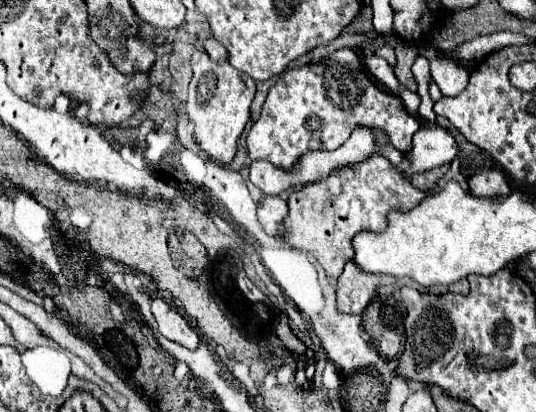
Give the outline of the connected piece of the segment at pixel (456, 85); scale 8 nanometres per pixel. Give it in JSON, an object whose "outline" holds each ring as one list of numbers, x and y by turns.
{"outline":[[433,47,419,49,419,53,431,61,431,77,439,85,439,89,445,97,455,97,467,87,469,73,465,69,457,67,449,59,439,59,437,51]]}

